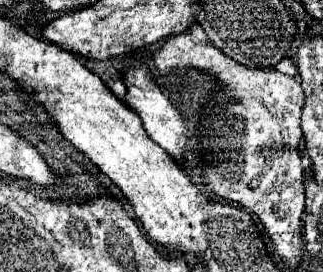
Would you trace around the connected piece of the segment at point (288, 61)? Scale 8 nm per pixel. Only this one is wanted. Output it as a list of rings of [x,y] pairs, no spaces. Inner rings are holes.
[[[284,58],[275,66],[277,72],[292,76],[294,78],[300,79],[300,73],[297,69],[296,63],[291,58]]]

